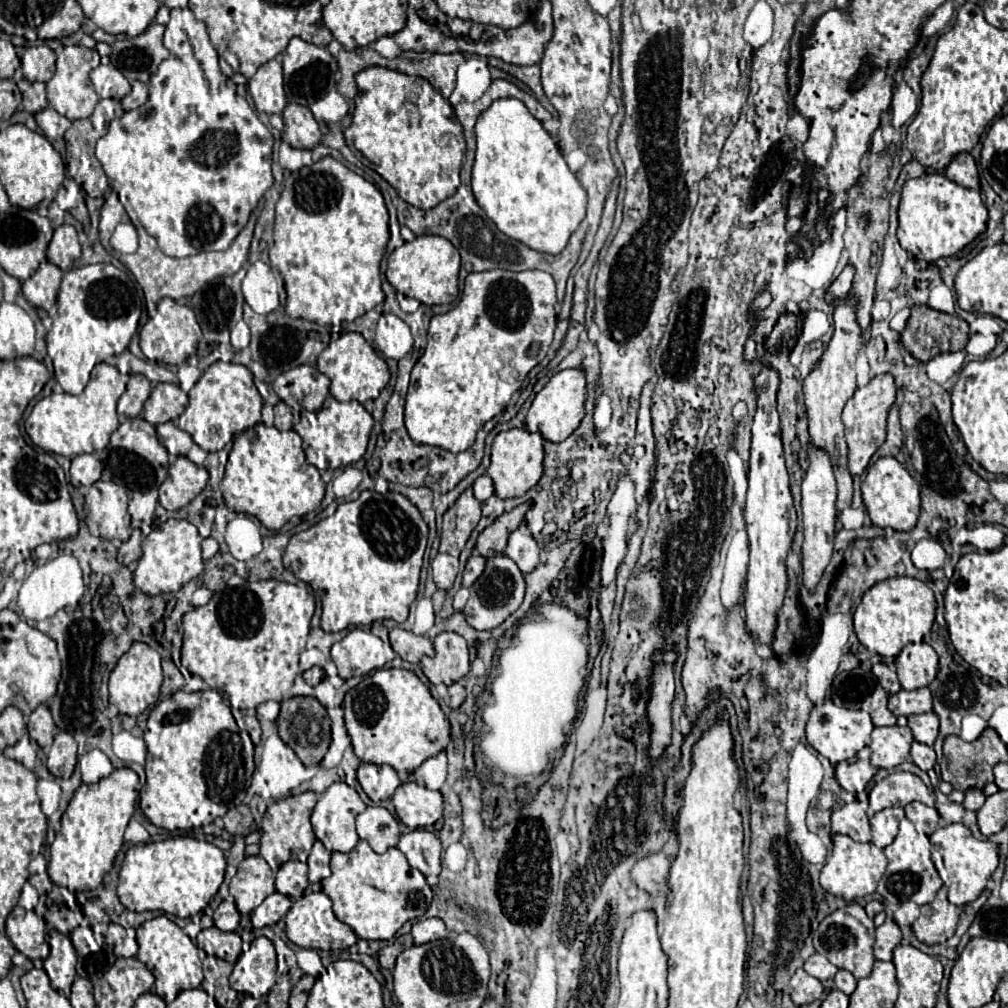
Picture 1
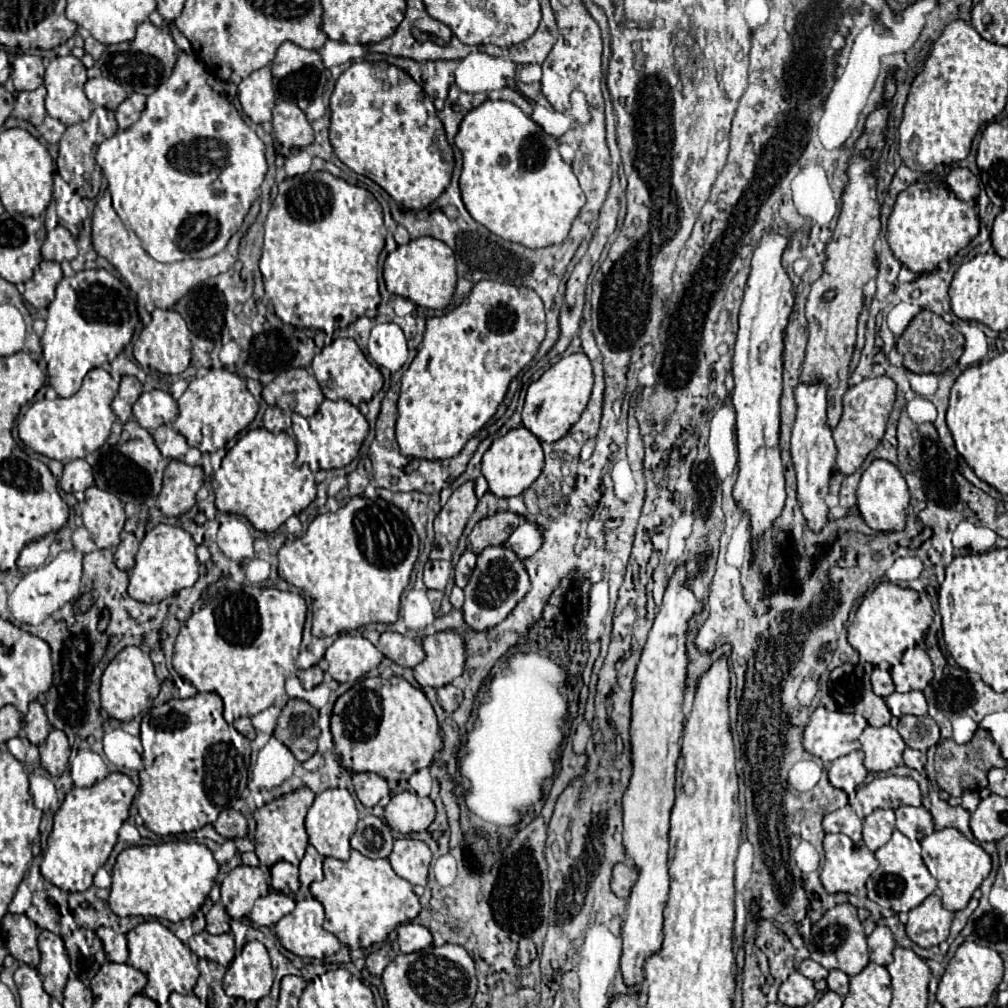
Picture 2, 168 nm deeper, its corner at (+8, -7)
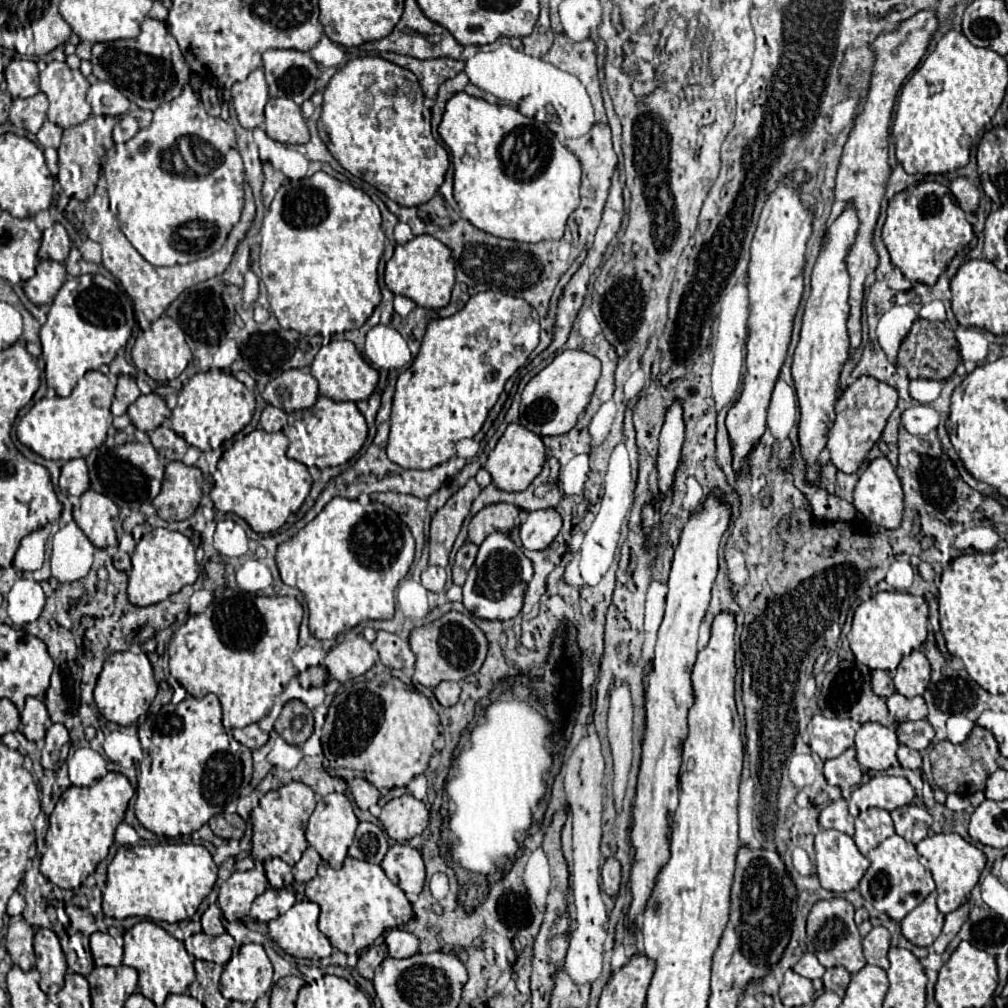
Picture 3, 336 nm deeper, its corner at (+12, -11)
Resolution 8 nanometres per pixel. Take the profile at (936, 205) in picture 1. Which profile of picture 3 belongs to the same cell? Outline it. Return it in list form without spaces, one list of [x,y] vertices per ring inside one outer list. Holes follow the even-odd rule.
[[[921,182],[915,186],[905,188],[895,196],[895,200],[889,202],[887,208],[887,220],[883,226],[883,242],[891,254],[891,262],[903,272],[903,276],[911,282],[921,282],[927,286],[933,286],[941,272],[947,268],[947,264],[953,260],[953,256],[965,248],[973,238],[973,228],[965,216],[965,212],[959,208],[955,196],[951,190],[937,182]]]

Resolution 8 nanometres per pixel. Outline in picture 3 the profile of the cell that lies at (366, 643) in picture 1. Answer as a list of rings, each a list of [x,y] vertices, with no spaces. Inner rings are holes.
[[[355,636],[331,648],[331,652],[325,658],[325,666],[331,678],[347,682],[351,678],[363,676],[377,660],[377,650],[363,636]]]

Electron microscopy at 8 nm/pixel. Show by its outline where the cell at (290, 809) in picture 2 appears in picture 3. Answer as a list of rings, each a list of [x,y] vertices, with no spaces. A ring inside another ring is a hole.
[[[289,782],[277,790],[269,790],[259,800],[259,806],[253,808],[253,812],[251,812],[251,822],[253,822],[253,852],[251,852],[251,856],[255,860],[263,860],[263,862],[279,856],[289,866],[299,862],[301,854],[309,846],[309,842],[305,838],[305,826],[307,826],[311,812],[315,810],[315,804],[317,804],[315,792],[301,782]]]

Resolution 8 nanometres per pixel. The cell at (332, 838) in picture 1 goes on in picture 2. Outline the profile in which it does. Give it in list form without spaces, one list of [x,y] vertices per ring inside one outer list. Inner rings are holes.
[[[341,788],[325,790],[315,798],[313,806],[307,812],[305,828],[307,828],[309,842],[317,848],[321,856],[333,856],[339,860],[347,860],[351,852],[349,838],[351,838],[351,832],[355,832],[357,820],[359,820],[359,814],[355,808],[355,800],[347,790],[341,790]]]

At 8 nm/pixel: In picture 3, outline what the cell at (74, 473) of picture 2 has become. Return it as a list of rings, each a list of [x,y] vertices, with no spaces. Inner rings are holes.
[[[83,458],[69,460],[61,466],[59,490],[65,496],[81,496],[90,487],[89,471]]]

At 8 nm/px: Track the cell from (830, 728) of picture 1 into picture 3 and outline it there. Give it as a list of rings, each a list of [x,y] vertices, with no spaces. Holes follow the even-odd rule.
[[[824,707],[807,726],[809,746],[821,758],[829,760],[853,746],[853,738],[859,722],[851,718],[839,718],[829,707]]]

